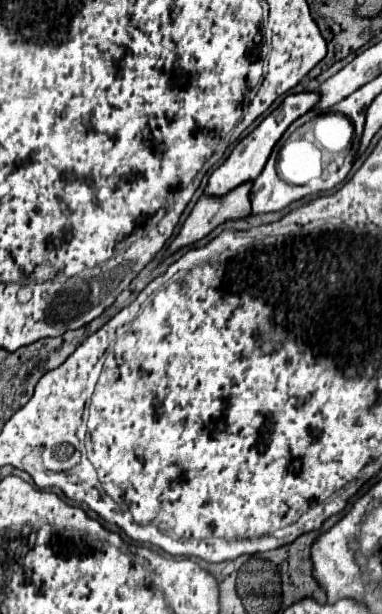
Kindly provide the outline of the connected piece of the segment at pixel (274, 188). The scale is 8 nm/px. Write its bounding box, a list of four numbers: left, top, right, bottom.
[250,155,320,215]

